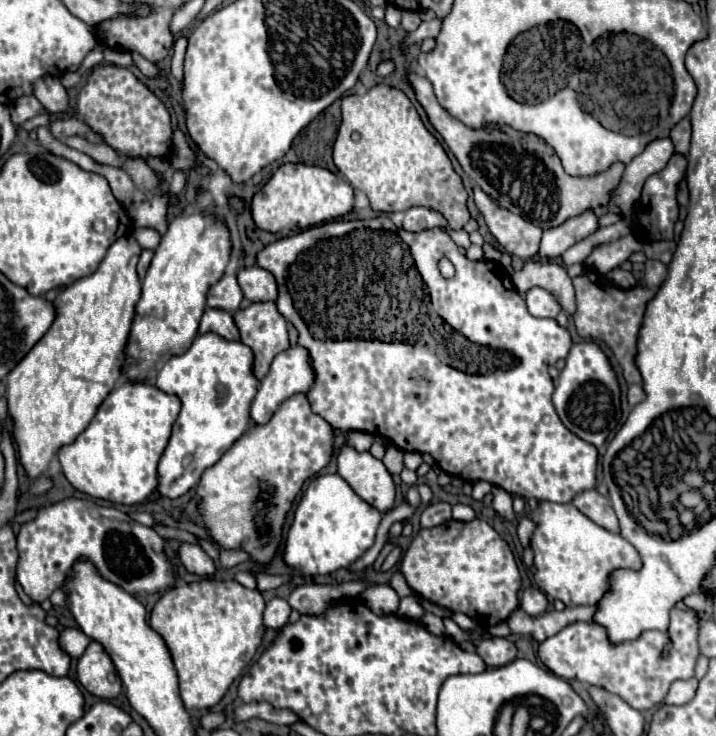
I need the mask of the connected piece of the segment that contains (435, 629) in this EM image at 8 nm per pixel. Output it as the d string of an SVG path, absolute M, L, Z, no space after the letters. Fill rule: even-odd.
M425 613L423 619L421 619L421 623L425 625L425 629L427 629L429 633L433 633L433 635L445 635L445 627L443 627L441 617L437 617L437 615L433 615L433 613Z

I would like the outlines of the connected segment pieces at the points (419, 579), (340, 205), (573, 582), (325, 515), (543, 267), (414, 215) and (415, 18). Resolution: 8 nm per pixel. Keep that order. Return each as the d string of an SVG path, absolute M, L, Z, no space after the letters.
M473 519L469 523L463 521L447 521L443 525L431 527L431 529L421 529L415 539L411 541L409 549L405 551L399 571L403 573L407 585L421 595L423 599L441 605L449 611L461 611L475 619L483 627L497 625L501 621L507 621L507 617L517 609L519 599L519 587L521 587L521 575L517 569L517 563L513 559L513 553L509 545L497 535L497 531L487 525L483 519Z
M285 163L281 165L271 179L253 195L251 199L251 217L255 225L263 231L277 233L281 229L307 229L323 221L343 217L353 207L353 187L339 175L303 163Z
M539 501L537 509L529 511L527 517L535 523L535 531L531 537L531 549L535 553L535 583L537 587L551 599L559 599L565 603L565 607L579 607L579 605L595 605L603 593L607 591L607 575L617 567L633 567L639 569L639 553L635 547L625 541L619 533L611 533L597 523L591 523L573 503L551 503L551 501Z
M317 475L305 489L285 535L283 561L303 575L327 575L357 561L373 543L381 513L367 505L341 475Z
M531 261L519 273L513 273L513 283L519 293L525 293L531 287L541 287L549 291L569 315L575 313L575 289L565 267L551 261Z
M411 207L409 211L405 211L405 221L403 221L403 229L405 231L425 231L425 229L433 229L433 227L441 227L445 221L439 213L425 209L425 207Z
M402 10L401 27L407 32L414 31L421 23L420 16L417 11Z

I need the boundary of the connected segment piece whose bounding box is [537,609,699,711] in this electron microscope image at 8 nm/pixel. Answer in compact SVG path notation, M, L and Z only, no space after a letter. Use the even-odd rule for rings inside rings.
M691 609L671 611L671 627L667 635L661 631L645 631L639 639L621 645L611 645L603 627L595 627L593 623L571 623L557 635L541 641L537 653L543 665L557 677L603 687L609 693L619 695L633 709L647 711L663 703L673 681L695 677L695 663L699 657L697 631L697 615ZM667 637L671 639L673 647L669 657L661 659L659 655Z

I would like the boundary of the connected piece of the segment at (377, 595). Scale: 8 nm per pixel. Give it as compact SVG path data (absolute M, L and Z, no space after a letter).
M371 585L359 595L371 611L377 615L391 615L397 613L399 607L399 595L389 585Z

